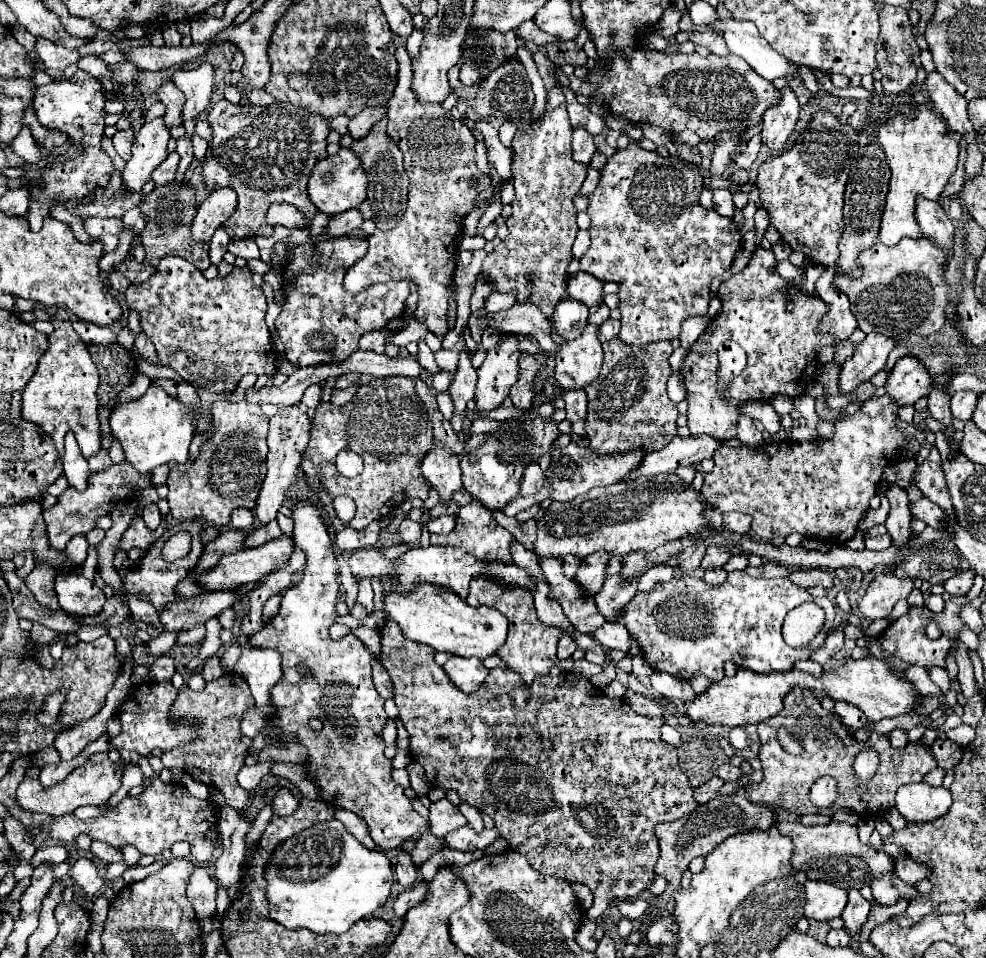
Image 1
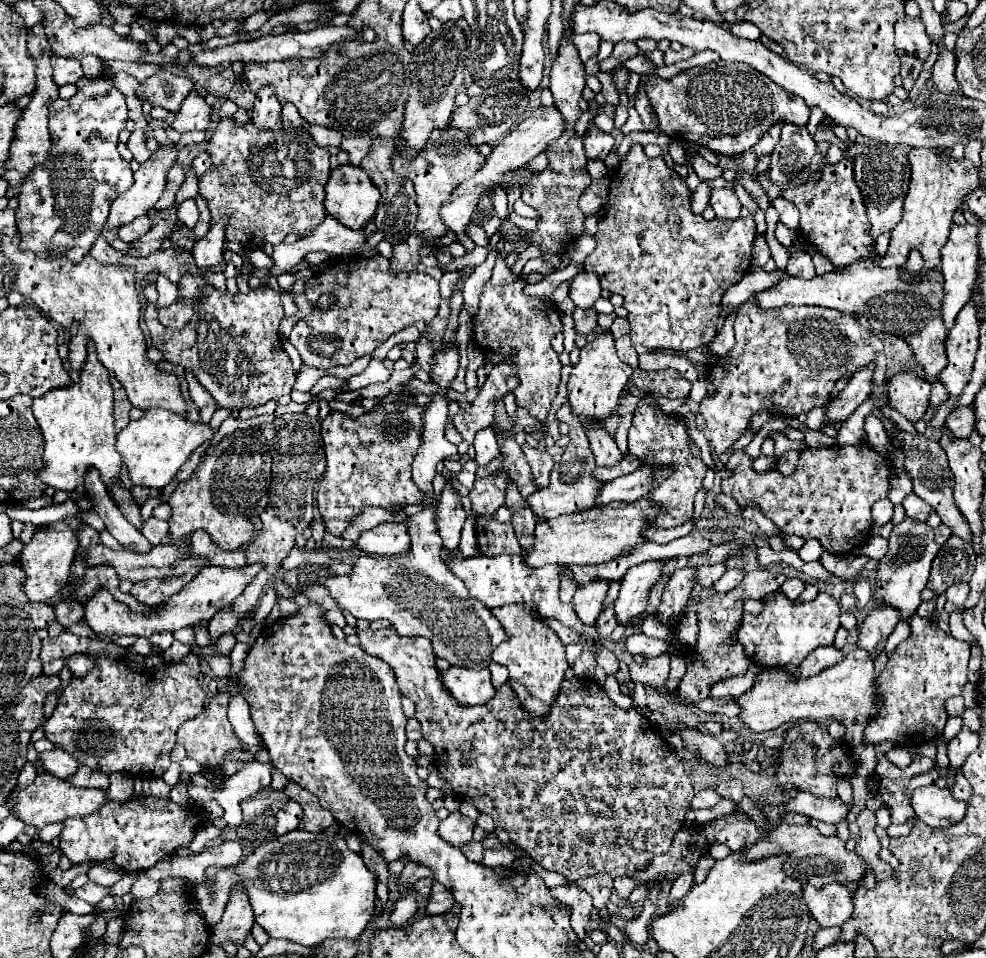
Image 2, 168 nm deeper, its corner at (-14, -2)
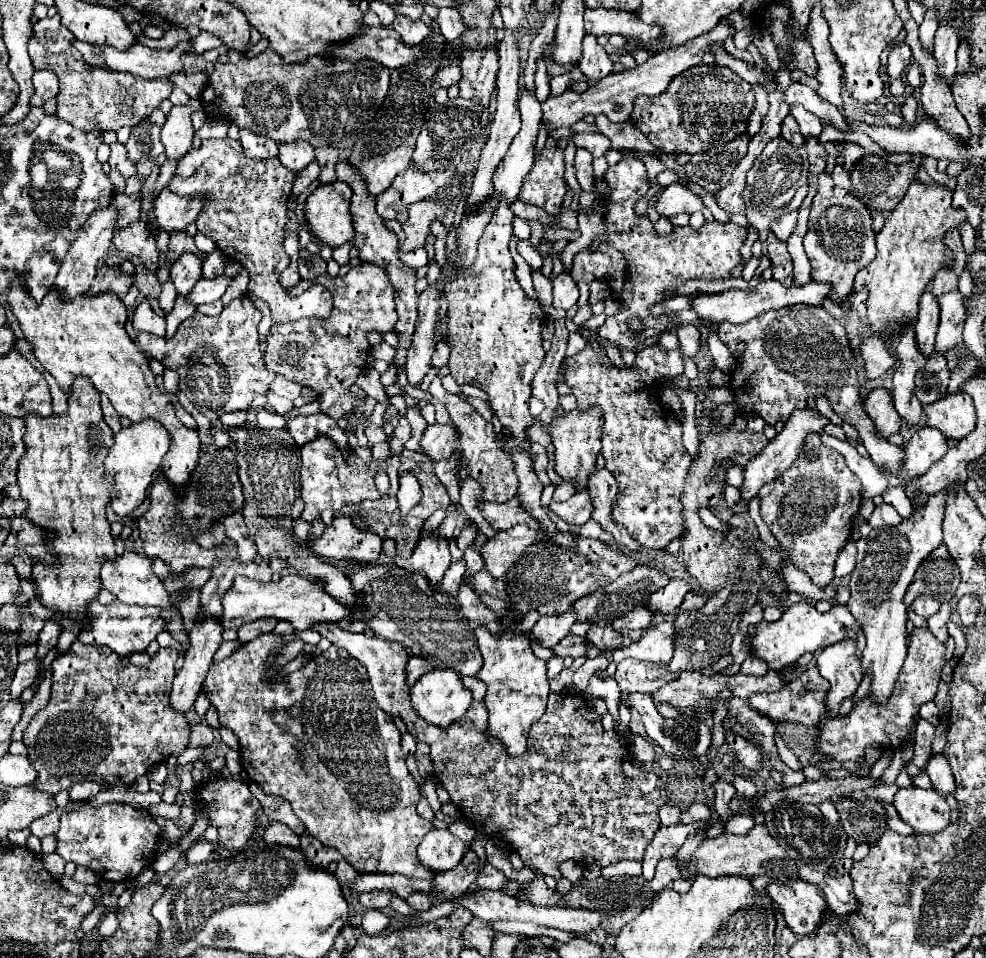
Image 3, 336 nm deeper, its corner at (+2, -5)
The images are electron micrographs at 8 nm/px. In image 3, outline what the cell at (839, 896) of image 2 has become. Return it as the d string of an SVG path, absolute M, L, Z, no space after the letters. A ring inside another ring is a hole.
M792 881L788 885L770 883L764 891L780 907L780 913L792 933L808 935L816 923L822 921L826 901L816 885L806 881Z

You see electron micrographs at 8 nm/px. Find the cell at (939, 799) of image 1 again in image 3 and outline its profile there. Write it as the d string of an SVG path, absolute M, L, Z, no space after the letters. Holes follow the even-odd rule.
M898 789L894 807L902 821L912 825L916 833L938 833L950 823L950 807L946 799L932 789Z

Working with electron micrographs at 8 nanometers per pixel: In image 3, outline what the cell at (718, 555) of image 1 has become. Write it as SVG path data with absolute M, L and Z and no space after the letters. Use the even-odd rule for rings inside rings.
M672 579L666 587L658 589L656 593L652 593L652 597L648 599L646 607L648 609L656 609L656 613L672 613L684 601L684 595L688 591L690 591L688 583L678 581L678 579Z

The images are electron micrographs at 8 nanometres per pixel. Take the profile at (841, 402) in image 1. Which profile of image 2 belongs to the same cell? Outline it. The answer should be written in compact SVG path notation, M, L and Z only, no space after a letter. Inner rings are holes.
M825 405L813 408L807 413L806 426L812 430L820 430L825 415Z

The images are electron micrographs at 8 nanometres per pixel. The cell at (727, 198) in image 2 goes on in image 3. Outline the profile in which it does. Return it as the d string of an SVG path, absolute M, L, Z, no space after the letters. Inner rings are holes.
M678 183L668 185L662 195L656 199L654 209L658 211L658 215L662 217L670 217L676 213L694 213L694 211L702 211L704 203L700 197L696 197L690 189L684 189Z

